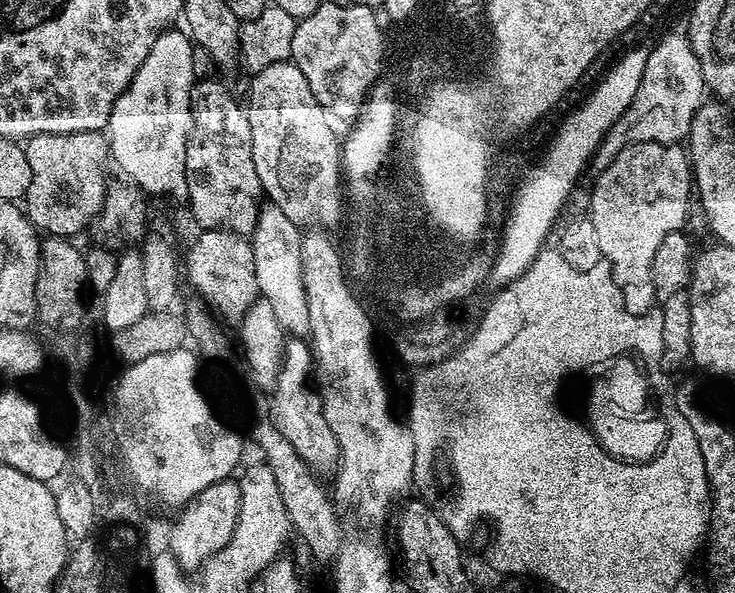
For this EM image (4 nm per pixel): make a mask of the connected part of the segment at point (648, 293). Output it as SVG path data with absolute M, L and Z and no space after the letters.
M631 144L626 150L622 150L614 158L614 162L610 162L610 166L605 172L599 173L595 177L596 185L592 188L592 232L594 243L598 249L599 255L607 260L608 265L612 268L612 273L616 279L616 285L620 287L622 294L622 302L626 306L626 310L635 316L645 316L653 307L654 289L652 286L652 263L654 262L654 254L661 244L662 238L666 238L666 234L674 234L681 231L685 226L684 219L688 216L688 199L694 196L694 177L692 175L692 166L690 157L683 147L674 144Z

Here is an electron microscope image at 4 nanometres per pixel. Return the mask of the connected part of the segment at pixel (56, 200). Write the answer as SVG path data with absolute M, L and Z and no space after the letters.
M103 131L38 134L30 137L24 149L30 161L30 190L22 201L28 221L48 236L76 238L103 206L104 167L110 164L107 135Z

